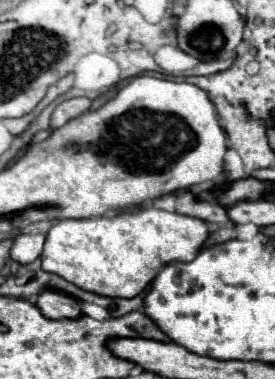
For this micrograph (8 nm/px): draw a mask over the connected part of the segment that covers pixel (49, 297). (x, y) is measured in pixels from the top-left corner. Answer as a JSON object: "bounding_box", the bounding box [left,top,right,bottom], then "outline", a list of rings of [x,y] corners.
{"bounding_box":[37,290,83,320],"outline":[[[45,290],[39,296],[37,306],[43,312],[43,316],[47,316],[51,320],[61,320],[61,318],[77,320],[83,314],[81,306],[79,306],[79,302],[75,298],[71,298],[67,294],[61,294],[57,290]]]}

